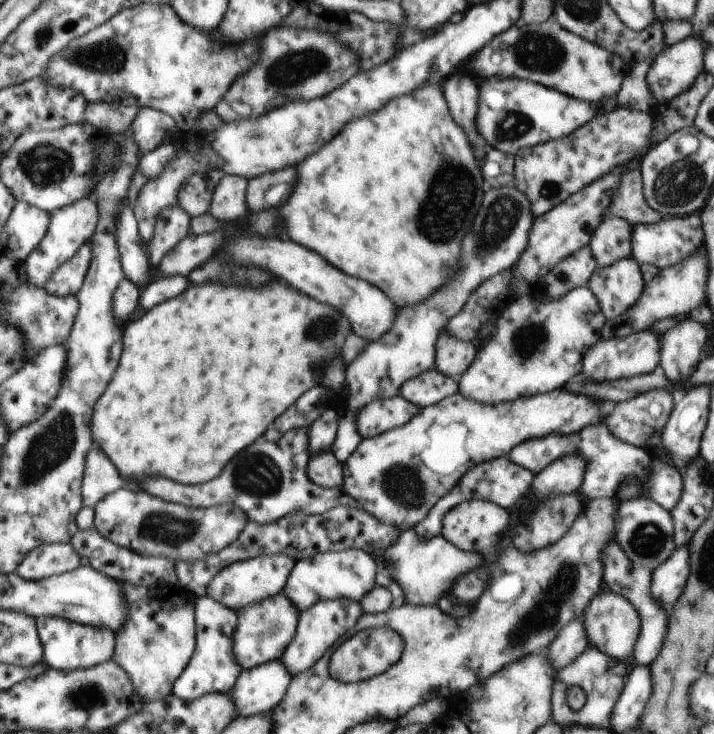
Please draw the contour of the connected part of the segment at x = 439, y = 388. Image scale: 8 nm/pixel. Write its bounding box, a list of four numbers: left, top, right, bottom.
[399,368,458,409]

